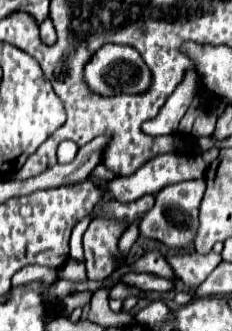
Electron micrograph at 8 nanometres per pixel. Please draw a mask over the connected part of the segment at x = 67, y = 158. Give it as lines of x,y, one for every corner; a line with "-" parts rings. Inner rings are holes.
70,140
62,142
62,144
58,146
58,164
68,164
68,162
72,162
72,160
76,158
76,152
78,152
78,146
76,146
74,142
70,142

